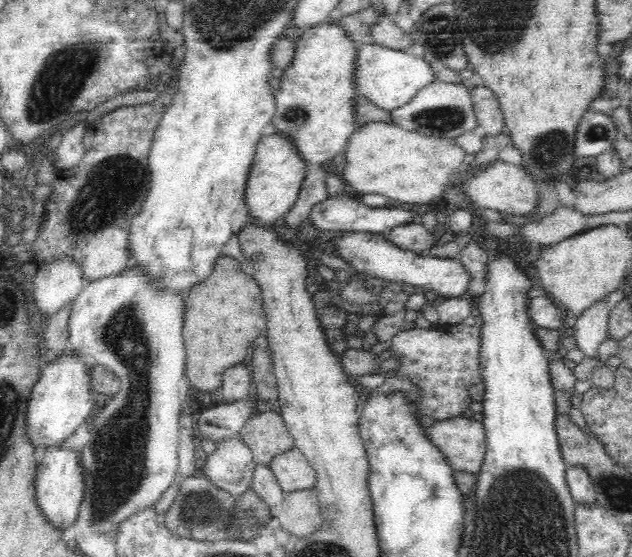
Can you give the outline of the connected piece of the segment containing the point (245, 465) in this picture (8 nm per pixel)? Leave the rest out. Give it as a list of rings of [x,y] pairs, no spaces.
[[[239,436],[220,442],[216,450],[207,457],[204,472],[218,488],[235,497],[251,488],[256,465],[250,450]]]

